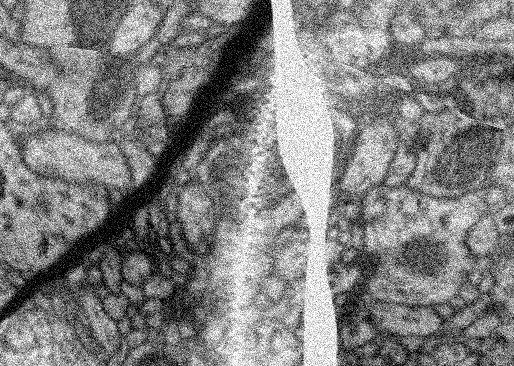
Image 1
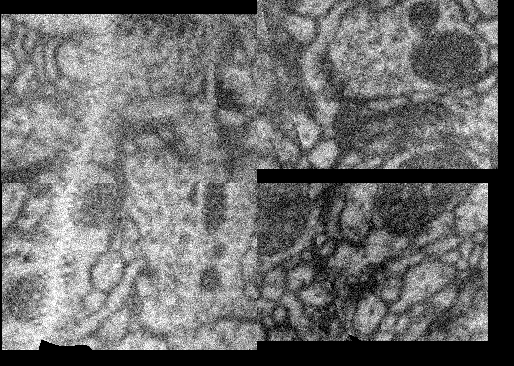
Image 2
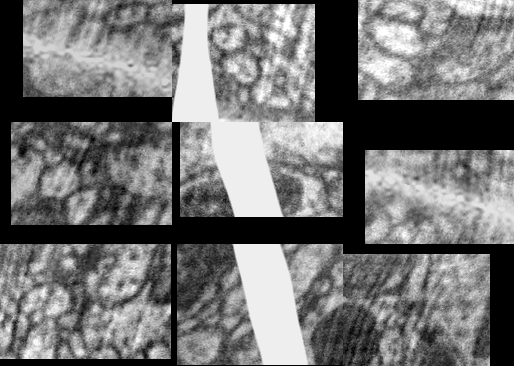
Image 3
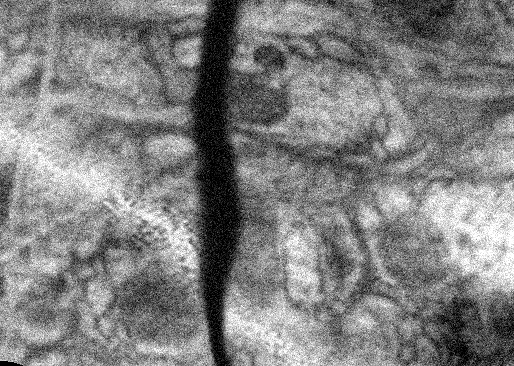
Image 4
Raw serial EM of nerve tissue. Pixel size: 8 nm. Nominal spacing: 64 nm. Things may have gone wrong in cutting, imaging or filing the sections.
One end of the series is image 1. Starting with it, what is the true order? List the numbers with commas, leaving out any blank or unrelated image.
1, 2, 4, 3

